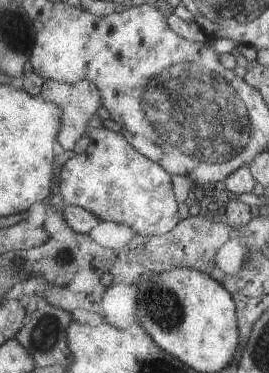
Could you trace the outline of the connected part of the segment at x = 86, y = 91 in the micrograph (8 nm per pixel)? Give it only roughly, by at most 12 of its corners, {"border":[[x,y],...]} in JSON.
{"border":[[45,80],[40,95],[63,109],[58,141],[74,149],[101,105],[98,87]]}

